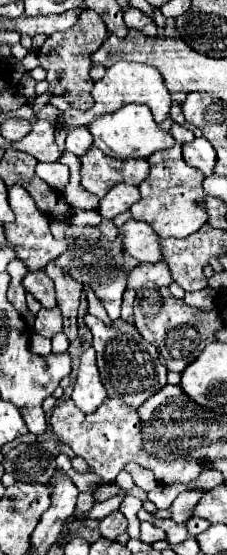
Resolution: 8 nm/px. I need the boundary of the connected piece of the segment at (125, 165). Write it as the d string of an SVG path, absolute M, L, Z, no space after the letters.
M94 146L80 160L82 160L82 186L100 198L104 198L104 194L118 182L138 186L150 174L148 160L134 158L116 160L102 154L102 150Z

